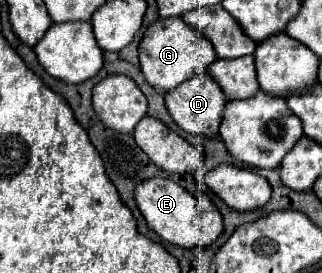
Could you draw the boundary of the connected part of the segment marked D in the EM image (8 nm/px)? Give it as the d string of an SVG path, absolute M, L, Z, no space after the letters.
M208 72L196 74L196 78L188 78L188 82L182 82L180 86L176 86L176 90L170 90L168 94L164 94L164 100L170 116L182 130L188 130L192 134L202 134L208 138L218 134L222 110L226 106L226 96L220 90L220 86L210 78Z

